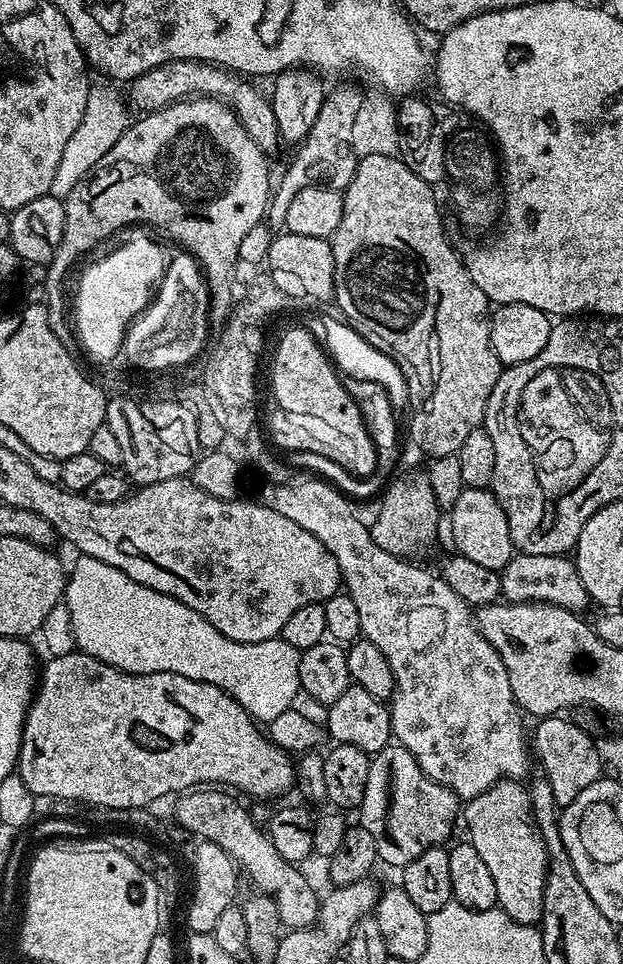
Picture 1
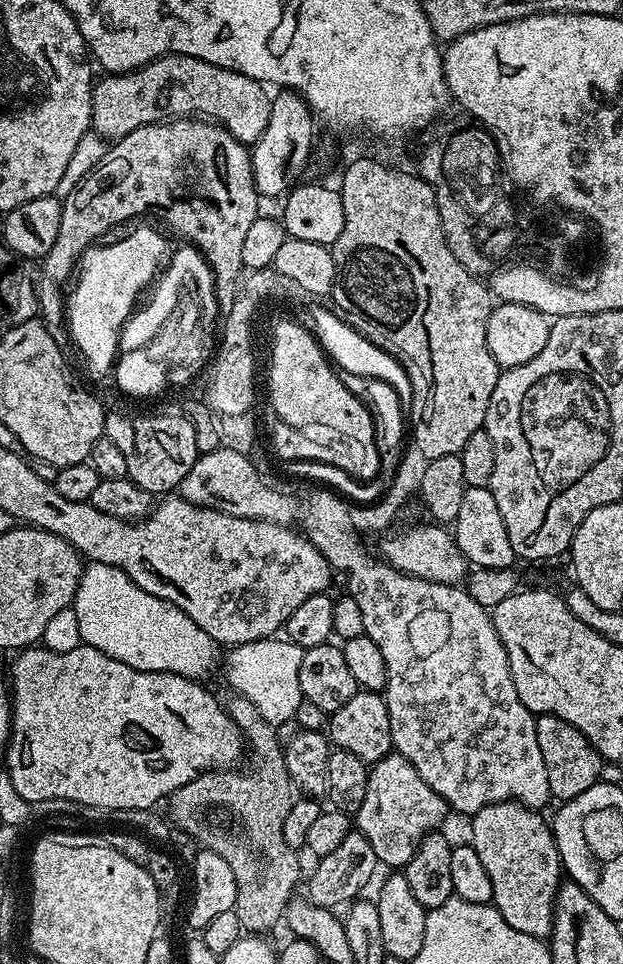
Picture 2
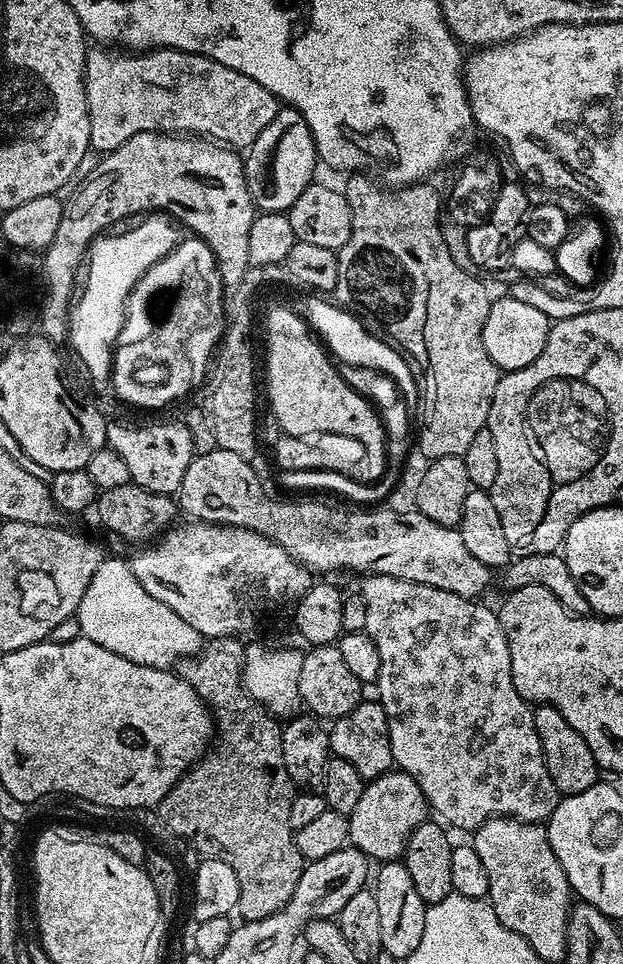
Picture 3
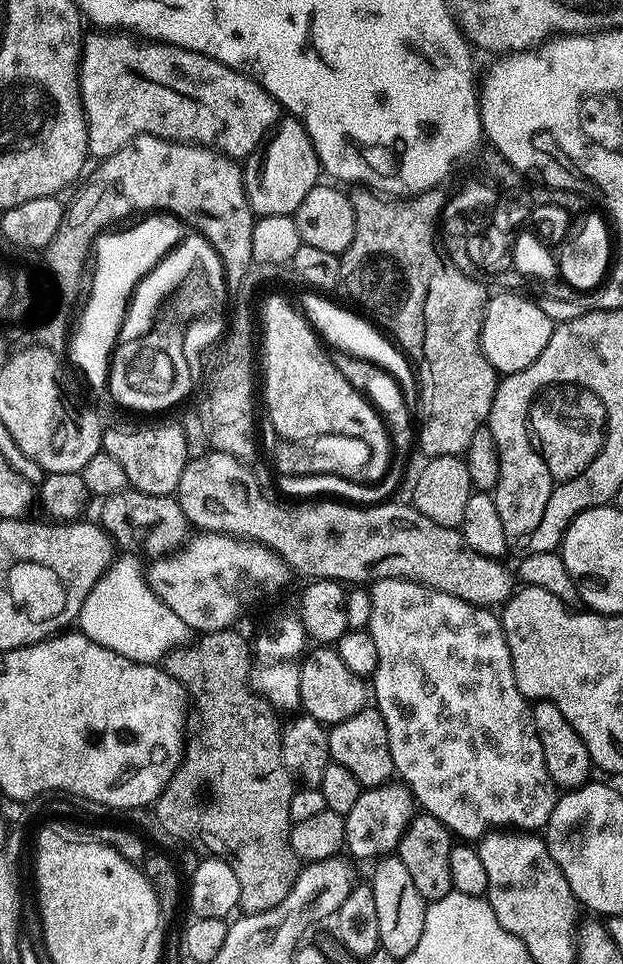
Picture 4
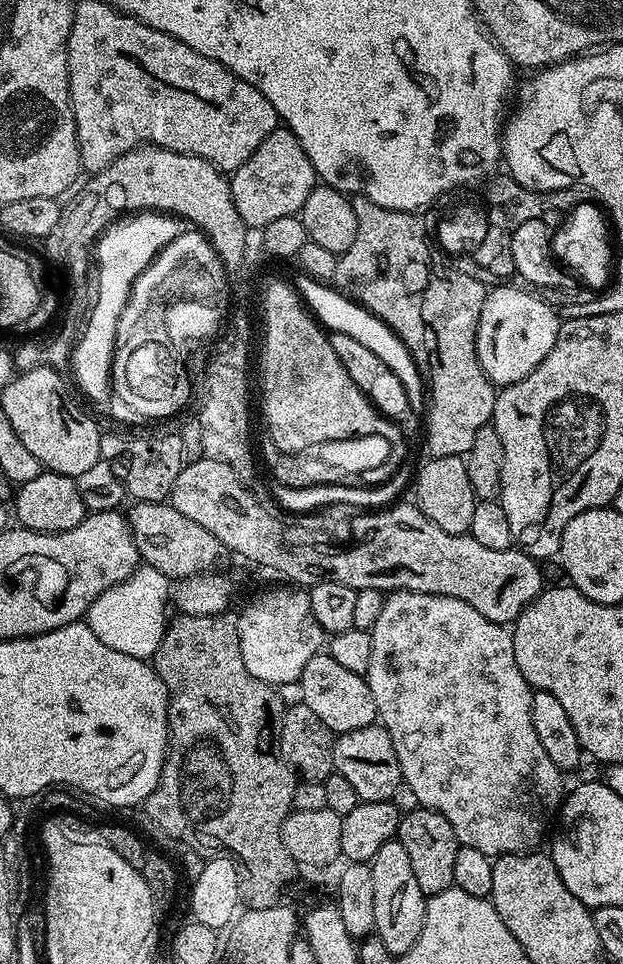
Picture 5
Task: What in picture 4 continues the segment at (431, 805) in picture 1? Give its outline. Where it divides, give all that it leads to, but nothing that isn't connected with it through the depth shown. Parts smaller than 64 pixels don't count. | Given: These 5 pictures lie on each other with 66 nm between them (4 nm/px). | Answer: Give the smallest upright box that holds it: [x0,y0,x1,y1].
[343,782,414,862]

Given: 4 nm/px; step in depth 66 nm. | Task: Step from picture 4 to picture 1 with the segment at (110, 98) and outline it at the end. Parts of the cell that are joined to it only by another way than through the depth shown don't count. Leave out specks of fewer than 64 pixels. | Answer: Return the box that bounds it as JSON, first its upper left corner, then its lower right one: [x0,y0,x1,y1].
[127,60,282,154]

